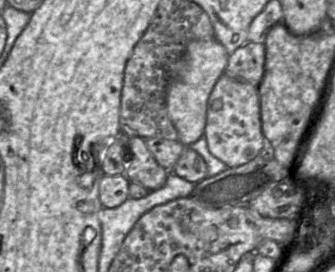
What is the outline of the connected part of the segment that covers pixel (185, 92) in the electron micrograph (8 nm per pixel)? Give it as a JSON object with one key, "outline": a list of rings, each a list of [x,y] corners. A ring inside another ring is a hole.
{"outline":[[[216,39],[193,40],[181,57],[169,66],[167,111],[177,130],[178,141],[184,146],[190,146],[204,135],[208,98],[214,85],[225,72],[230,55]]]}

